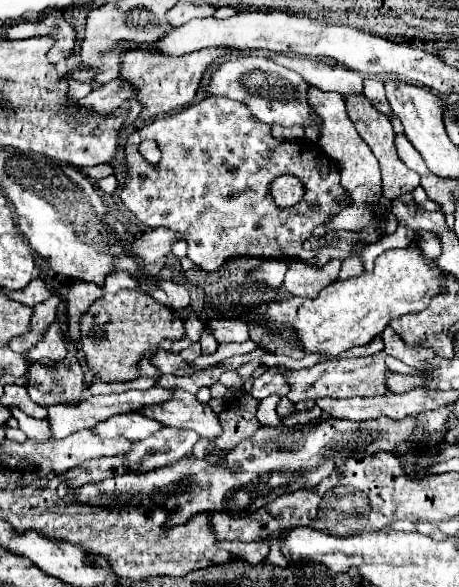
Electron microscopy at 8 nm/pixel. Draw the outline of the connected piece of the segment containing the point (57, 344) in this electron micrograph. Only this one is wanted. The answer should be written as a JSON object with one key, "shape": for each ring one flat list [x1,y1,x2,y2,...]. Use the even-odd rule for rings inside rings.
{"shape":[[58,321,50,323,48,331,44,333,44,339,36,347,32,347,32,351,28,351,28,363,30,365,38,363,44,357,52,359,54,363,60,363,66,357,66,343,64,343,64,337,60,333]]}

